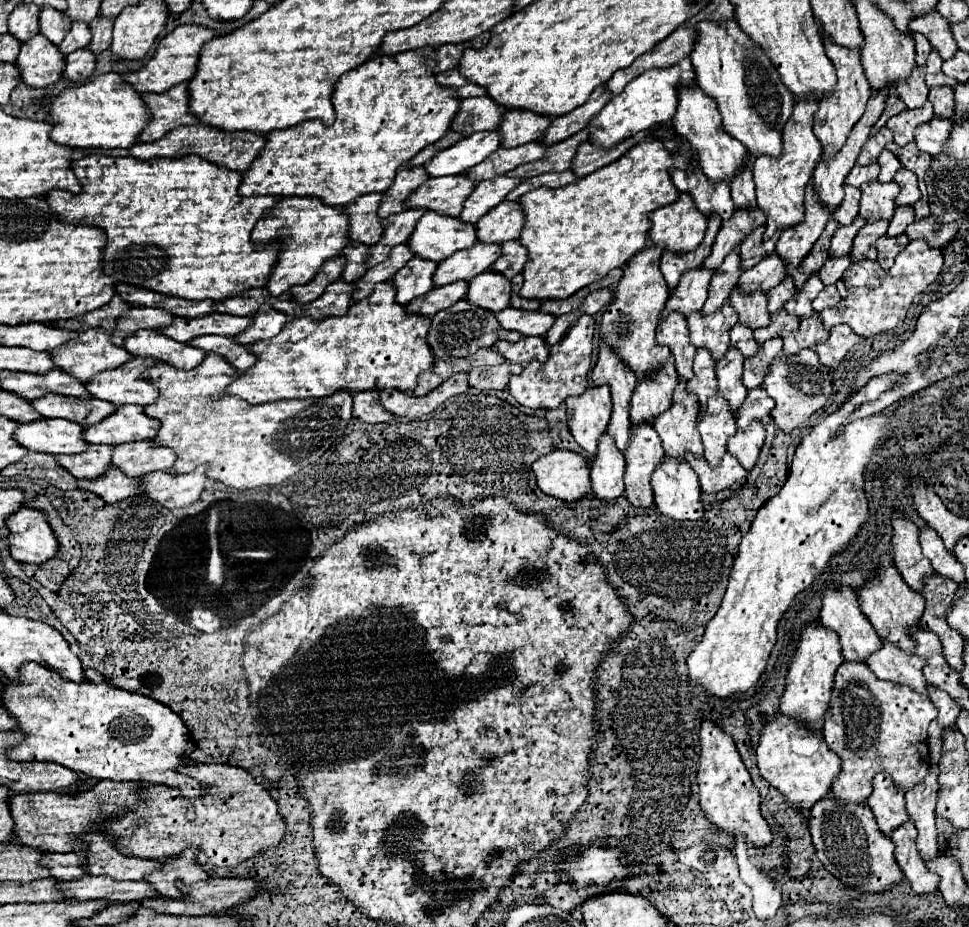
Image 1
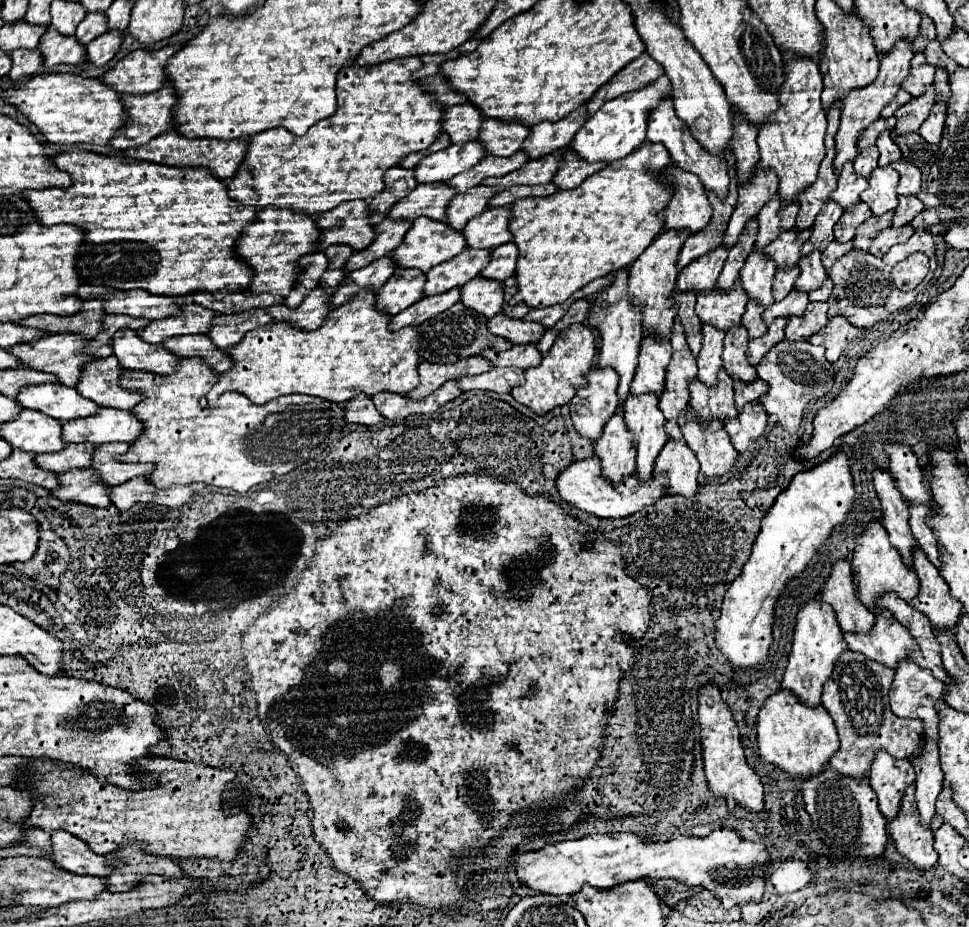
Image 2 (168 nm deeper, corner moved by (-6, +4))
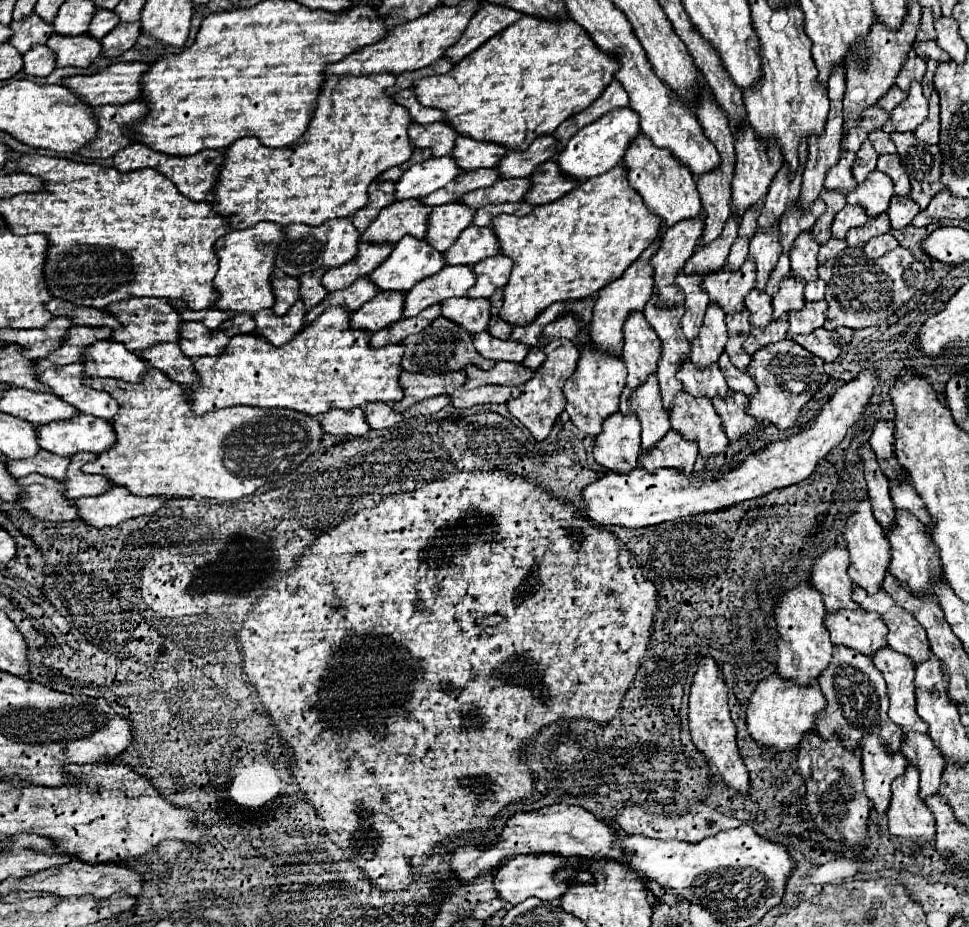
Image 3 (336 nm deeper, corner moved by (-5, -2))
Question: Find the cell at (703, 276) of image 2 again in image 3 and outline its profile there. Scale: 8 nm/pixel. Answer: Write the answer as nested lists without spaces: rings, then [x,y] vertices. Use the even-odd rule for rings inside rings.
[[[732,215],[726,221],[726,227],[722,231],[722,235],[718,239],[714,239],[714,243],[708,243],[706,247],[696,247],[694,255],[686,261],[684,271],[686,273],[712,273],[718,271],[720,267],[724,267],[728,251],[738,235],[738,225],[740,225],[740,217]]]

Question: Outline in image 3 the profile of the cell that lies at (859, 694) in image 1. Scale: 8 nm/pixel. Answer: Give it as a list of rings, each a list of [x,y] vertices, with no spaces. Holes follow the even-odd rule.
[[[834,647],[830,665],[820,673],[818,677],[820,689],[826,697],[826,711],[818,715],[818,735],[824,739],[836,735],[846,749],[860,751],[860,741],[876,733],[880,735],[890,751],[898,751],[902,743],[902,731],[892,723],[888,717],[888,695],[886,695],[886,683],[882,673],[870,663],[870,657],[858,655],[858,651],[850,651],[850,647]]]

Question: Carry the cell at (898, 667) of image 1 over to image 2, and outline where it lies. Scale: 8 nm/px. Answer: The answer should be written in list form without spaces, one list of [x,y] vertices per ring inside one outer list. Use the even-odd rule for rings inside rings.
[[[877,615],[871,633],[845,635],[845,643],[851,651],[859,651],[867,659],[877,661],[889,669],[895,669],[903,659],[909,659],[911,651],[919,649],[917,641],[901,623],[895,623],[883,615]]]

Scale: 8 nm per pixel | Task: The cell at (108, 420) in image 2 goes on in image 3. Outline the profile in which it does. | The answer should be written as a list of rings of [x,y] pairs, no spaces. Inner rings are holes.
[[[74,415],[74,419],[38,427],[38,445],[62,457],[70,457],[78,451],[102,453],[110,449],[114,441],[116,435],[110,423],[92,415]]]

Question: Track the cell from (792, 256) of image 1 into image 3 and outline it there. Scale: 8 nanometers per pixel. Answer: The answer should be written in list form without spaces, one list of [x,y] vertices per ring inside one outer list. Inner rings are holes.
[[[838,67],[838,71],[834,71],[834,75],[830,75],[830,83],[828,83],[830,113],[828,113],[828,119],[826,119],[826,127],[824,127],[822,135],[818,135],[818,139],[810,139],[810,141],[808,141],[808,161],[806,161],[802,191],[800,191],[800,199],[798,199],[798,203],[802,203],[804,209],[808,207],[808,203],[812,203],[812,201],[820,195],[820,191],[824,189],[826,171],[828,171],[834,163],[838,163],[838,157],[842,155],[842,149],[840,149],[840,139],[842,139],[842,129],[844,129],[842,95],[844,95],[844,69]]]

